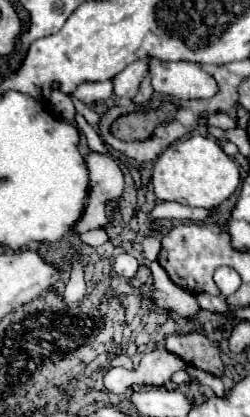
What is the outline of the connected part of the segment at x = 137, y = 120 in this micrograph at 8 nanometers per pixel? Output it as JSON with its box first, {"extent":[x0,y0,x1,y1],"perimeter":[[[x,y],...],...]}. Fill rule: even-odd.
{"extent":[112,104,176,142],"perimeter":[[[164,104],[156,110],[148,110],[148,112],[132,112],[126,116],[120,116],[114,124],[112,124],[112,134],[120,140],[132,142],[132,140],[146,140],[152,136],[154,128],[160,122],[172,120],[176,112],[176,106],[172,104]]]}

